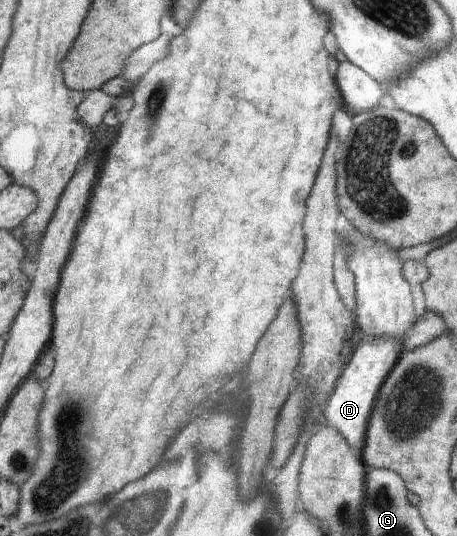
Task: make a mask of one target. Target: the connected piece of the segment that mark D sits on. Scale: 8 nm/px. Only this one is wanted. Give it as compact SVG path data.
M364 337L354 350L354 356L348 362L324 408L323 423L332 426L357 452L361 452L366 444L366 430L368 430L368 422L370 422L378 392L386 382L388 374L392 372L392 368L396 366L402 352L403 346L394 338Z

